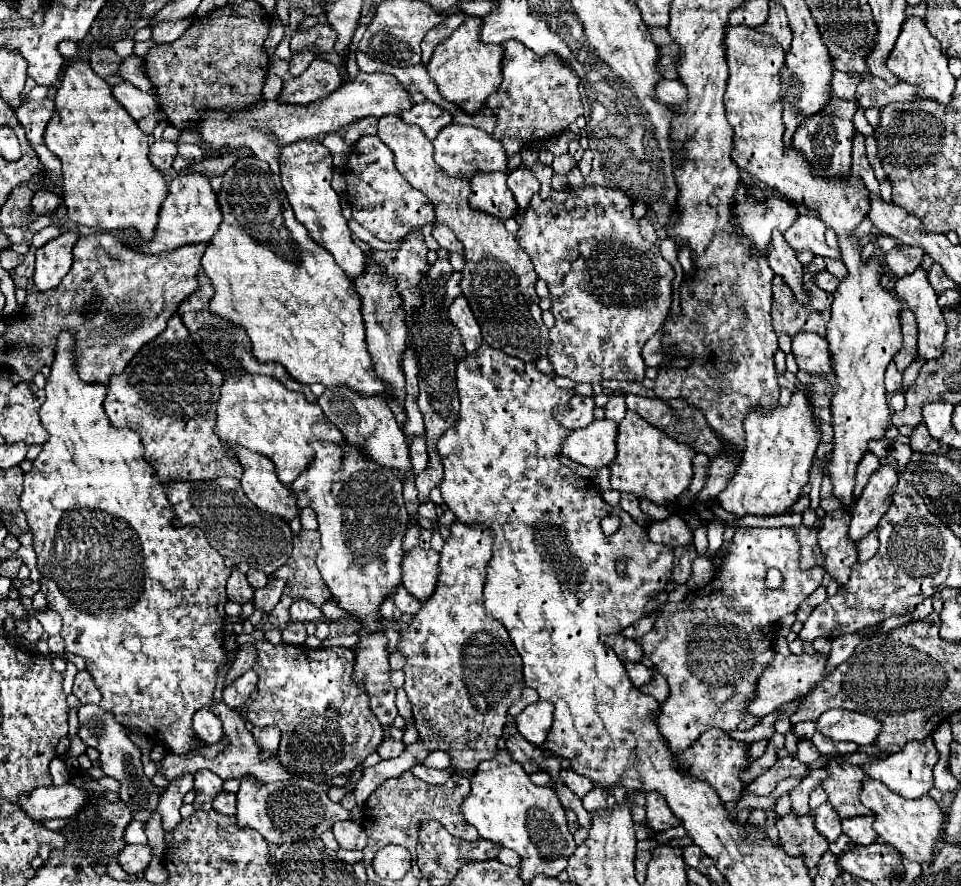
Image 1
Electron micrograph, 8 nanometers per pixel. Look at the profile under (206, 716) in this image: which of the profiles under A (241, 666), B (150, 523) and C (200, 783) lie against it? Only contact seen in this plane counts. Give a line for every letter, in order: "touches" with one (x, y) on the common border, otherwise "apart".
A: apart
B: touches (193, 717)
C: apart

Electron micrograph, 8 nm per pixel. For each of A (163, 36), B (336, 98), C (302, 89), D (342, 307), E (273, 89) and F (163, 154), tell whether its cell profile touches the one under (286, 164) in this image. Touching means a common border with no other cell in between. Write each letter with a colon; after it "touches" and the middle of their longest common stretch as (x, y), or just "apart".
A: apart
B: touches (288, 144)
C: apart
D: touches (309, 233)
E: apart
F: apart

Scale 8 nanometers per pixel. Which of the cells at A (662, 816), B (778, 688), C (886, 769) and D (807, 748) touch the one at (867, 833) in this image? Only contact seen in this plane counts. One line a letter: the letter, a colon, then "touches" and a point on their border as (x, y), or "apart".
A: apart
B: apart
C: apart
D: apart

